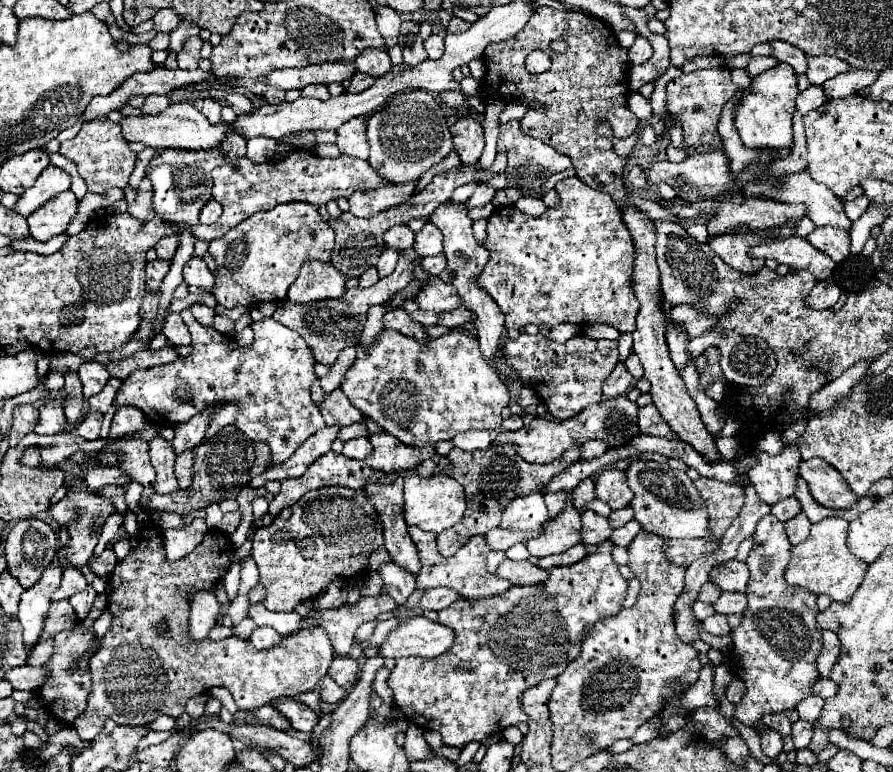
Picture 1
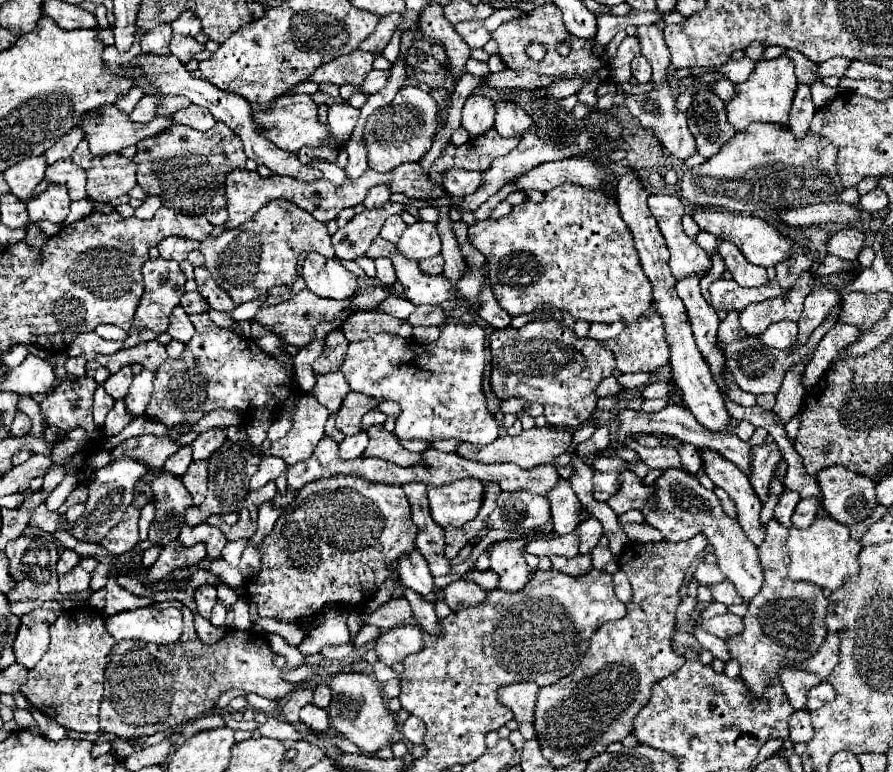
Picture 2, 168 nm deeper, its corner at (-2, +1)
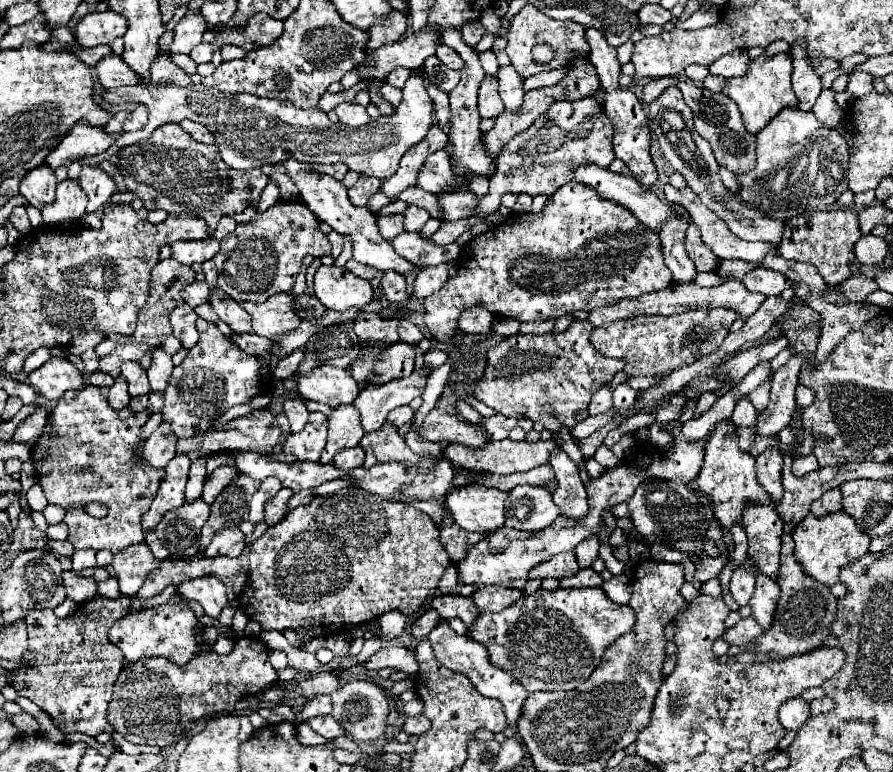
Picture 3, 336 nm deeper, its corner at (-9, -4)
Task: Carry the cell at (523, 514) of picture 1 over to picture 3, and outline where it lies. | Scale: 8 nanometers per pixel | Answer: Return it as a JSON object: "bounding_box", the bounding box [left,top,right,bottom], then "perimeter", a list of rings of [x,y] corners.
{"bounding_box":[505,484,559,532],"perimeter":[[[529,484],[515,486],[505,502],[505,526],[537,532],[549,526],[559,512],[547,488]]]}

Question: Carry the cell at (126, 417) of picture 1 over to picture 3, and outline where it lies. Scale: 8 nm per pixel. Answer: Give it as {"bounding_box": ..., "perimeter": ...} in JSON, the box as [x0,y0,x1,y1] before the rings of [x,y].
{"bounding_box":[147,346,173,392],"perimeter":[[[163,346],[155,348],[153,350],[153,362],[147,370],[149,374],[149,384],[151,384],[151,390],[153,392],[163,392],[165,386],[167,386],[167,380],[173,372],[173,362],[171,362],[171,354],[167,354],[163,350]]]}

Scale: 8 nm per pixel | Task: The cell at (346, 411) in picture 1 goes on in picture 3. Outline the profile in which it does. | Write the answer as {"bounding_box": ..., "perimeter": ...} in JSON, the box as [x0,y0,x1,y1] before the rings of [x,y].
{"bounding_box":[297,366,359,408],"perimeter":[[[319,366],[309,376],[299,376],[297,388],[303,398],[329,404],[331,408],[353,404],[359,394],[359,384],[351,372],[333,366]]]}

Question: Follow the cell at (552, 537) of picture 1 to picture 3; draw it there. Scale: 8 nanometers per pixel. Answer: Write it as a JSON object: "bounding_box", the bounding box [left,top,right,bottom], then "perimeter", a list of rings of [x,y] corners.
{"bounding_box":[529,552,579,580],"perimeter":[[[565,552],[565,554],[557,554],[553,556],[549,562],[543,562],[541,566],[533,568],[529,572],[529,580],[545,580],[545,578],[569,578],[575,576],[579,572],[577,560],[573,552]]]}

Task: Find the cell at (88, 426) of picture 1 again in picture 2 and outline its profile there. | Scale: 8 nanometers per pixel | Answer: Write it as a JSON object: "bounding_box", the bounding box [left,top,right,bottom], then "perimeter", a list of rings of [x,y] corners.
{"bounding_box":[94,387,114,427],"perimeter":[[[98,387],[96,395],[94,395],[94,423],[96,423],[96,427],[104,425],[104,419],[108,415],[108,411],[112,409],[112,405],[114,405],[114,399],[110,395],[106,395],[104,387]]]}

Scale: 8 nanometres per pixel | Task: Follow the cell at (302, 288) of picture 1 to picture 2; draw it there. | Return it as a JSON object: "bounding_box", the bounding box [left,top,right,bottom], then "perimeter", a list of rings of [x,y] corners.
{"bounding_box":[302,253,358,299],"perimeter":[[[310,253],[302,267],[302,279],[306,287],[318,297],[348,299],[358,291],[358,277],[354,277],[338,259],[326,259]]]}

